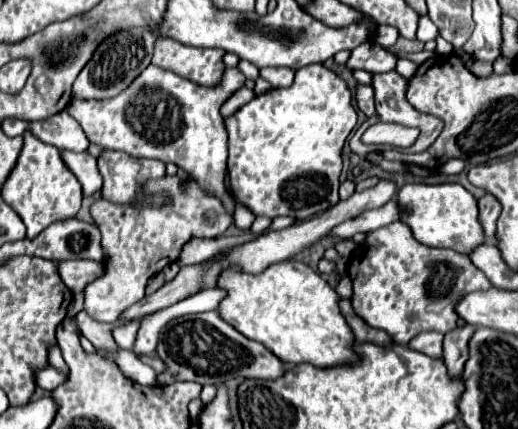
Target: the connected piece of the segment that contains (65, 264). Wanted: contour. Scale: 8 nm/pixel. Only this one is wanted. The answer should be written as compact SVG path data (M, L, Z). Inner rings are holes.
M76 259L76 261L62 261L58 263L58 271L66 287L74 293L80 295L88 283L104 275L106 265L102 261L88 261L88 259Z

